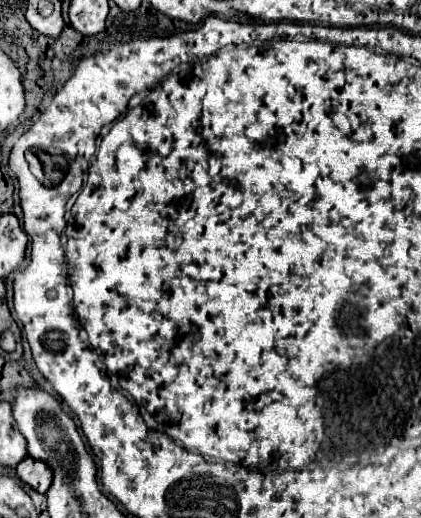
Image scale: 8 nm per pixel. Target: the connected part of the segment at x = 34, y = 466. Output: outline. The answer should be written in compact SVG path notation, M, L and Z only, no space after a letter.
M26 457L16 467L16 473L26 485L30 485L38 493L46 493L52 485L52 471L44 461L36 461L32 457Z

